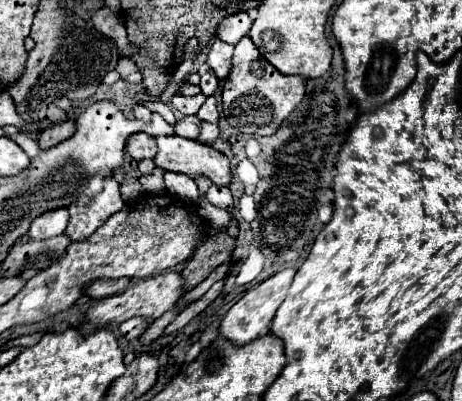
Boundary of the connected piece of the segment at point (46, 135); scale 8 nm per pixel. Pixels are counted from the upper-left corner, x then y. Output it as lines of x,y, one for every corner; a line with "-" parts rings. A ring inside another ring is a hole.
67,119
67,121
63,121
63,123
57,123
57,125
51,125
51,127
43,129
37,143
39,143
41,149
51,149
53,145
59,145
61,141
69,139
75,131
77,131
75,121

